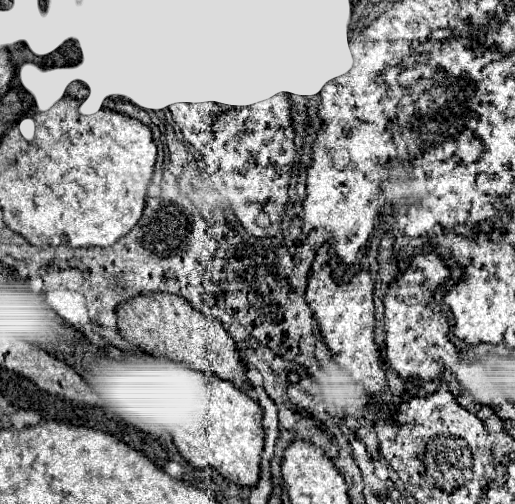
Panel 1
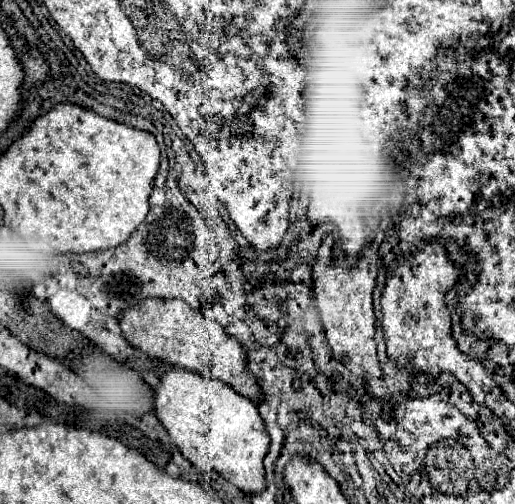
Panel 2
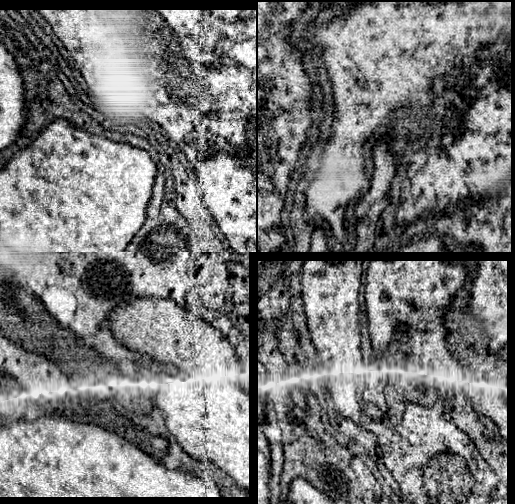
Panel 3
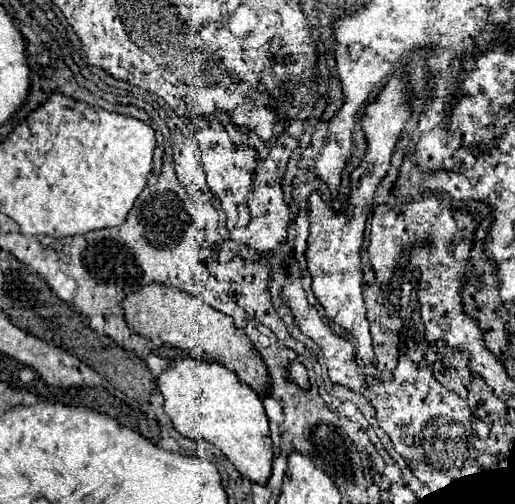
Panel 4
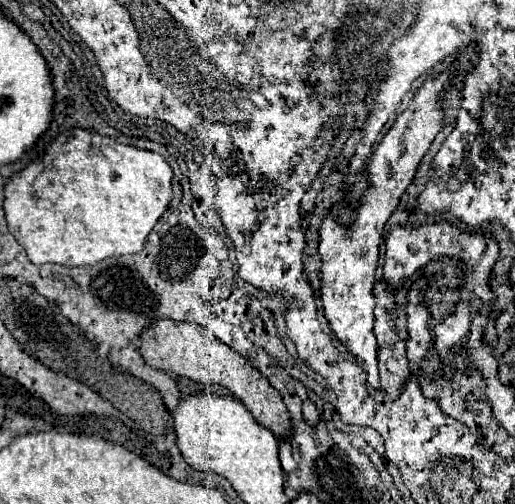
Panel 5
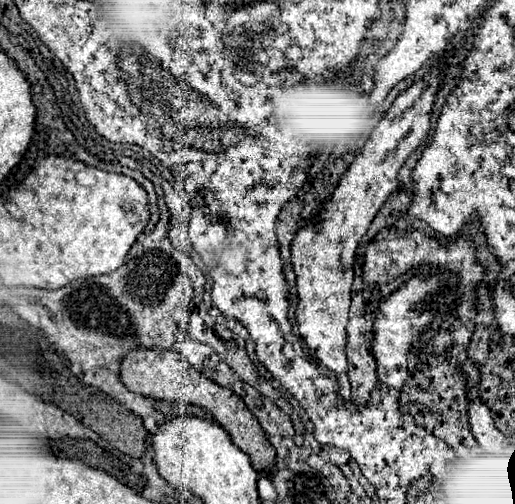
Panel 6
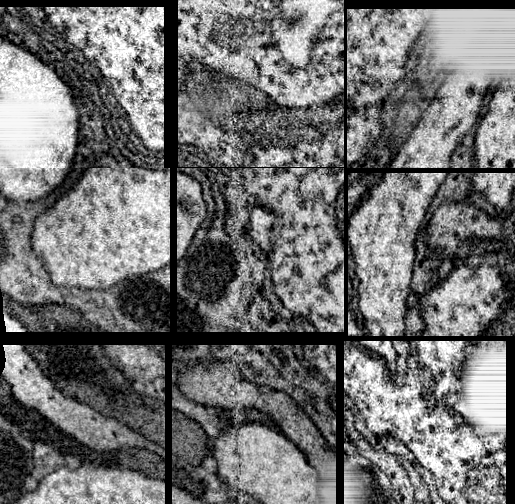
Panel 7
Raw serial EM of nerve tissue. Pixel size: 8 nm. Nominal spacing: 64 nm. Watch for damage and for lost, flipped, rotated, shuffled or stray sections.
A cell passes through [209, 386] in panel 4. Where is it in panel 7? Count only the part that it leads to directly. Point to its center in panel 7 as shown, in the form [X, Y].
[255, 460]

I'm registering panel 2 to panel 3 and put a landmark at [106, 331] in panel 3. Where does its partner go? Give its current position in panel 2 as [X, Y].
[121, 339]

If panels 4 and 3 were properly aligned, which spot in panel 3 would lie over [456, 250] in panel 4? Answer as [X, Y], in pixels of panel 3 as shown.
[452, 291]

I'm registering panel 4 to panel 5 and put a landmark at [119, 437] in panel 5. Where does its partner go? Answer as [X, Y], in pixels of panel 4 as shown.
[111, 410]

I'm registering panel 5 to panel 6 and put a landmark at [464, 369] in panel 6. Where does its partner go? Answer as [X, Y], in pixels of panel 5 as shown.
[490, 352]

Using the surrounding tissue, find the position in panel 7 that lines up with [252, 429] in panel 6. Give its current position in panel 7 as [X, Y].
[307, 425]

